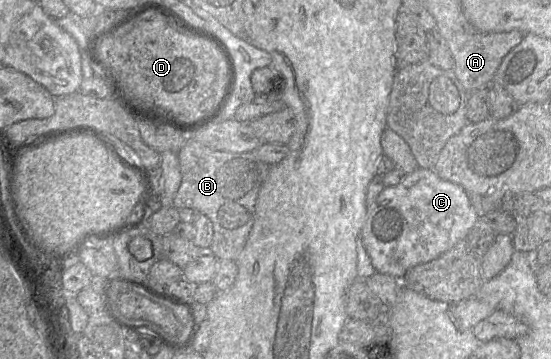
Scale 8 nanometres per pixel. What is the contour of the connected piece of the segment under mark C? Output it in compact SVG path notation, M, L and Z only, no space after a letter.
M419 167L406 174L398 185L385 187L381 191L376 201L369 206L360 237L376 272L402 280L409 269L438 258L459 241L466 240L477 221L478 213L461 186L441 179L433 169Z

